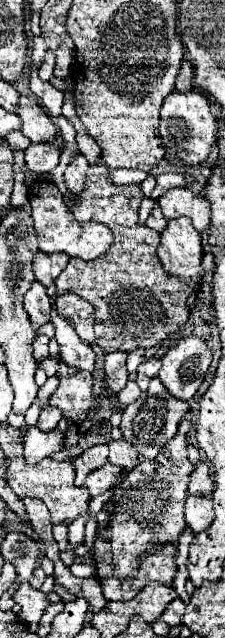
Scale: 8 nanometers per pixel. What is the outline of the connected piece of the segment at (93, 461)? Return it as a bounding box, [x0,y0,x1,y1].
[73,444,109,486]

